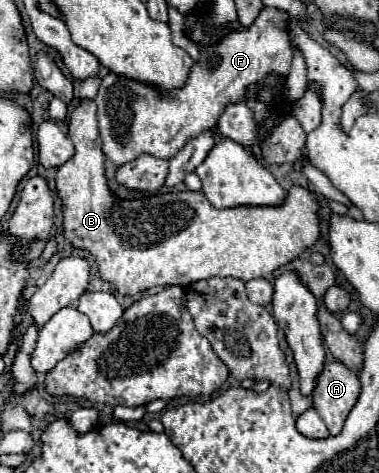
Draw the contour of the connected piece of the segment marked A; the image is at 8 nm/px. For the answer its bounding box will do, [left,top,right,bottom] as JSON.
[312,362,360,434]

